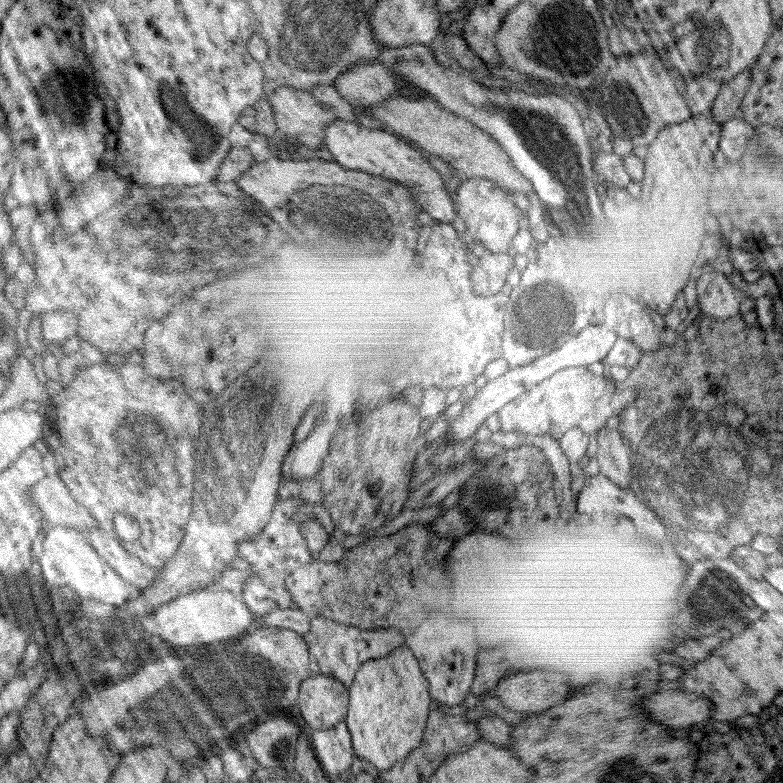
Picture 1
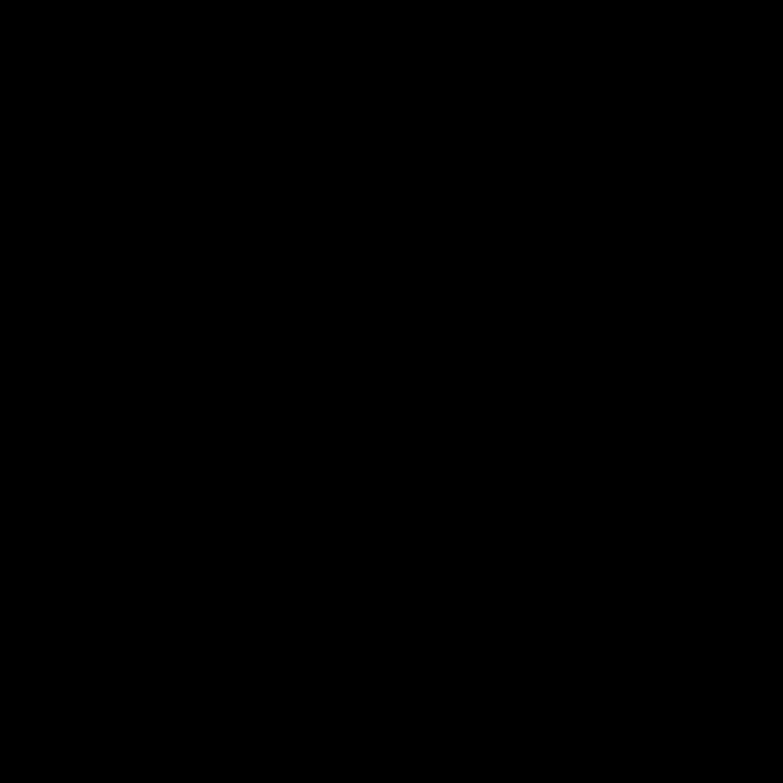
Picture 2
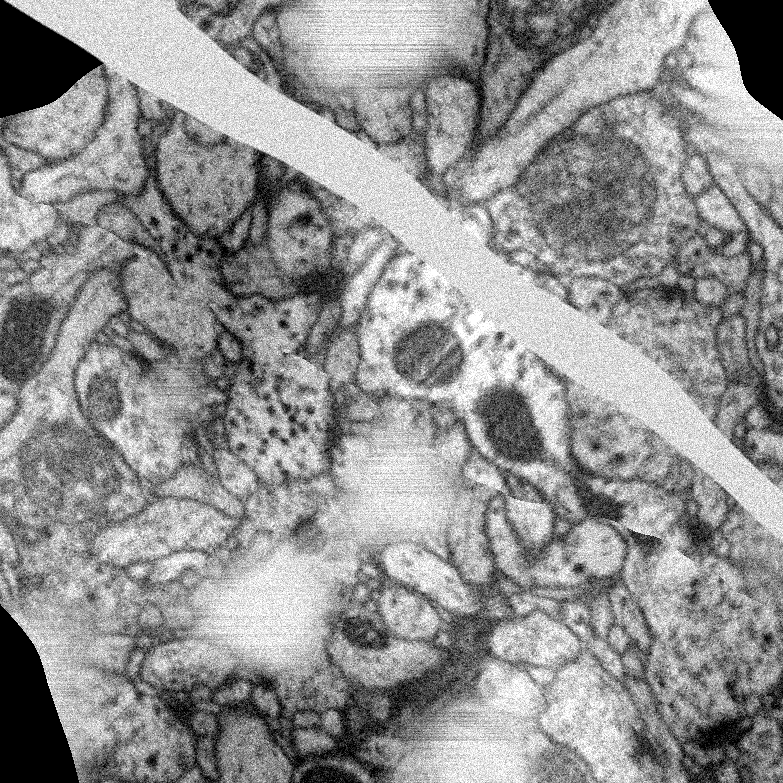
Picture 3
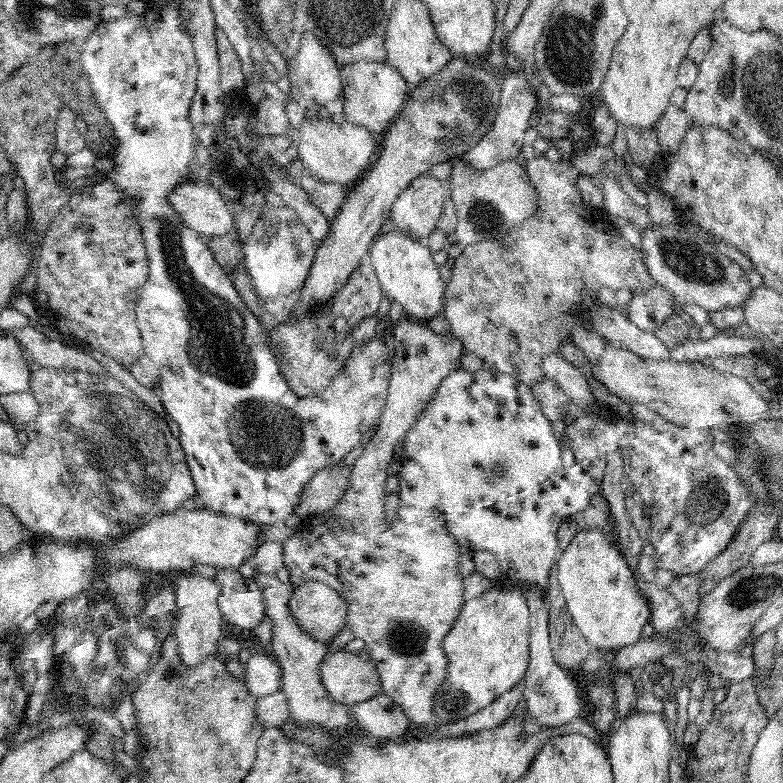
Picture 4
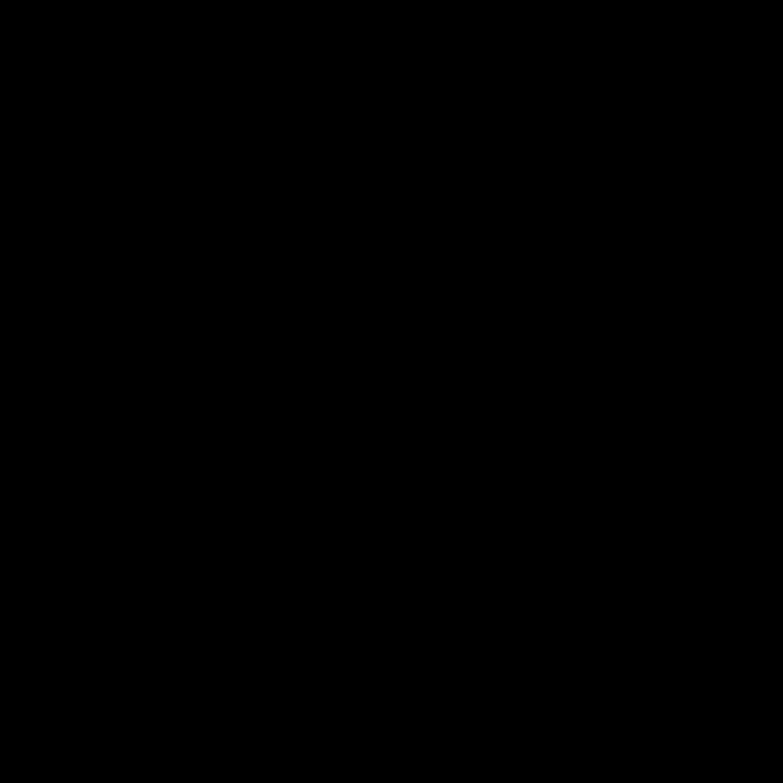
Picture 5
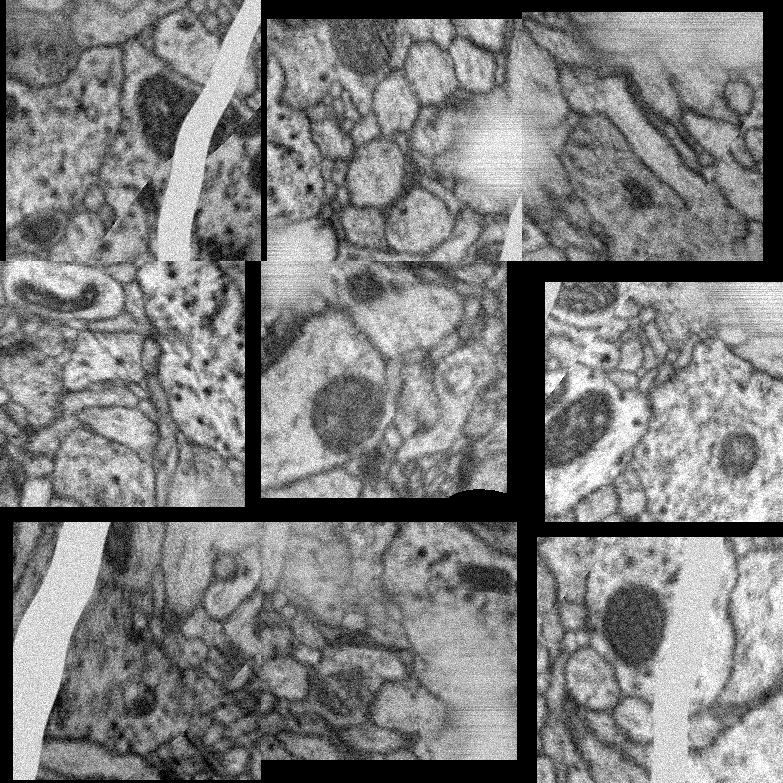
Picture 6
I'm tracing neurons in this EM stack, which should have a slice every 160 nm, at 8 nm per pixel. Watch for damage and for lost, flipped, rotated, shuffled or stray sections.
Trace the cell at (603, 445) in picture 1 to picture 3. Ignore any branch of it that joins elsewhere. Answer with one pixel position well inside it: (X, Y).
(202, 487)

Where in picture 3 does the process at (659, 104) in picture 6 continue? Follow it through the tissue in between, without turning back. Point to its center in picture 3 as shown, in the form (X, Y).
(464, 6)

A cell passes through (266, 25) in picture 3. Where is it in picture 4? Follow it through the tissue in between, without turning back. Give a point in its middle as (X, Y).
(398, 558)

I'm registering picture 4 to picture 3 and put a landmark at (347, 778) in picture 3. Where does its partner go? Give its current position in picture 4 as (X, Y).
(554, 76)

